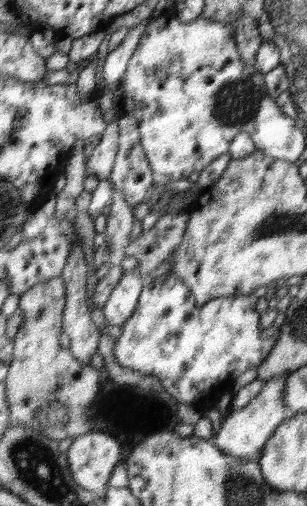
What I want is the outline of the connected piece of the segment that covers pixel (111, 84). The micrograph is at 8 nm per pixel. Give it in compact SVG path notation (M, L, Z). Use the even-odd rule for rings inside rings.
M151 18L142 20L136 26L129 28L128 35L120 45L112 50L106 57L104 67L102 69L102 83L114 91L117 89L117 81L121 81L130 61L131 55L136 51L141 35L150 23Z

